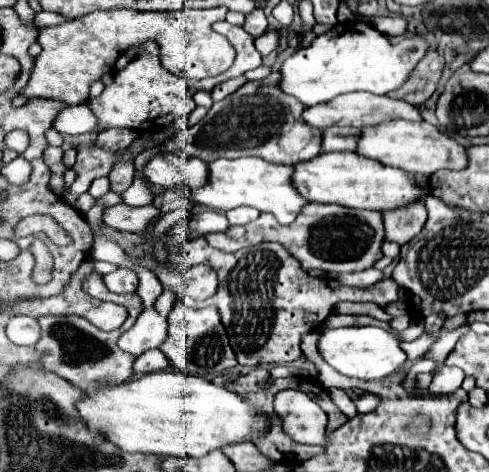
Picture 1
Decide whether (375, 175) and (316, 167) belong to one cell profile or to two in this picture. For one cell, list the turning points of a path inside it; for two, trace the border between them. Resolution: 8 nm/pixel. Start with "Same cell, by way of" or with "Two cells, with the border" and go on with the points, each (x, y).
Same cell, by way of (346, 174)

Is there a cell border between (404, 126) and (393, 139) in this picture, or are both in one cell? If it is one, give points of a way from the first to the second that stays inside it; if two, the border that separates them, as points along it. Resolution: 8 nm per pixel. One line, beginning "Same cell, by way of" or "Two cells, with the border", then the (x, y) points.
Same cell, by way of (397, 133)

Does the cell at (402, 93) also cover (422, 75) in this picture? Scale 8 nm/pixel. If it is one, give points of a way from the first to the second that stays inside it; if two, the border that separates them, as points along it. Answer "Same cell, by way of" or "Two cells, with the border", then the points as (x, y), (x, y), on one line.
Same cell, by way of (414, 82)

